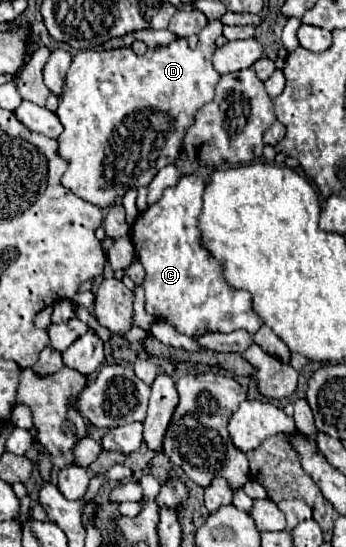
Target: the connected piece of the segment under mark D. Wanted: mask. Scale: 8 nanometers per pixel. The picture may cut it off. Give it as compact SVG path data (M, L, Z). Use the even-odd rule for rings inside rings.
M213 20L199 32L199 42L195 48L189 48L187 40L177 38L167 48L147 50L145 56L135 56L131 48L77 52L67 70L65 88L59 96L59 108L55 112L65 128L57 138L57 154L67 162L61 184L75 196L105 210L113 206L117 196L123 196L131 188L147 186L163 166L173 164L181 152L181 142L187 128L195 122L195 112L215 96L219 74L215 72L211 58L217 50L215 40L221 34L223 24Z

